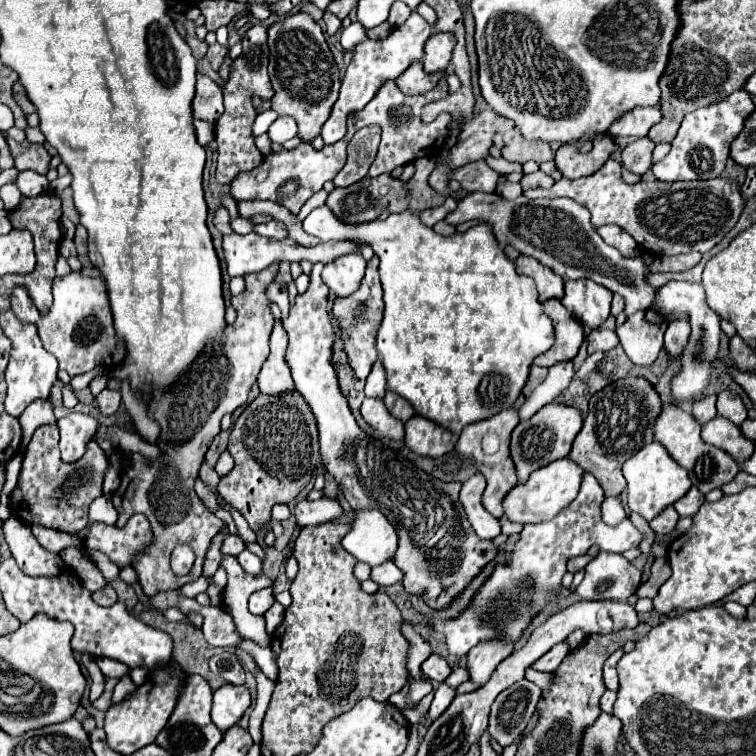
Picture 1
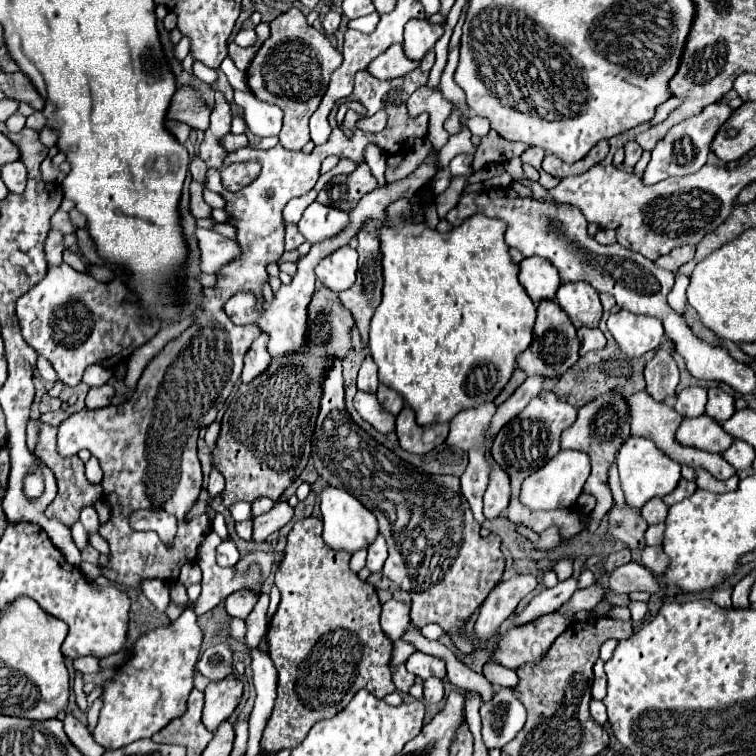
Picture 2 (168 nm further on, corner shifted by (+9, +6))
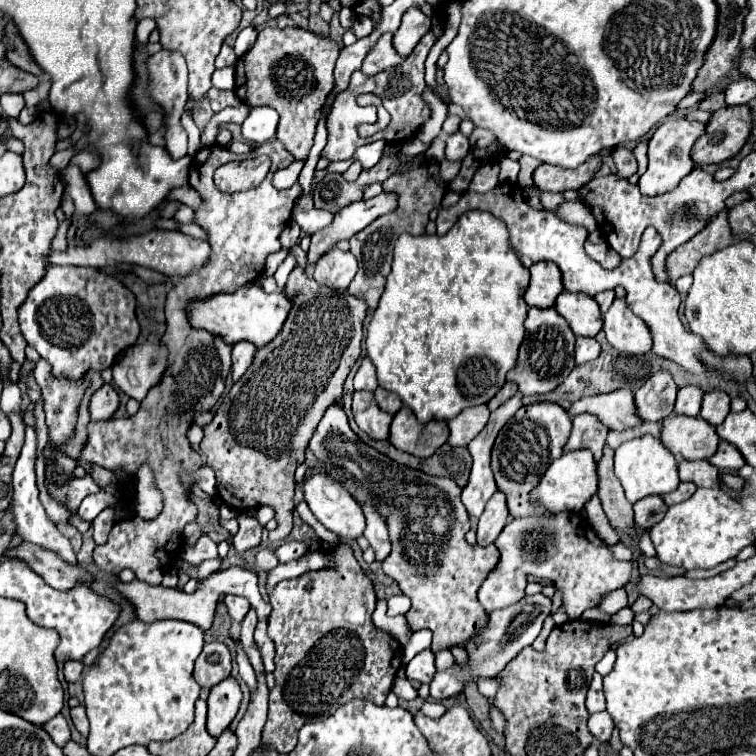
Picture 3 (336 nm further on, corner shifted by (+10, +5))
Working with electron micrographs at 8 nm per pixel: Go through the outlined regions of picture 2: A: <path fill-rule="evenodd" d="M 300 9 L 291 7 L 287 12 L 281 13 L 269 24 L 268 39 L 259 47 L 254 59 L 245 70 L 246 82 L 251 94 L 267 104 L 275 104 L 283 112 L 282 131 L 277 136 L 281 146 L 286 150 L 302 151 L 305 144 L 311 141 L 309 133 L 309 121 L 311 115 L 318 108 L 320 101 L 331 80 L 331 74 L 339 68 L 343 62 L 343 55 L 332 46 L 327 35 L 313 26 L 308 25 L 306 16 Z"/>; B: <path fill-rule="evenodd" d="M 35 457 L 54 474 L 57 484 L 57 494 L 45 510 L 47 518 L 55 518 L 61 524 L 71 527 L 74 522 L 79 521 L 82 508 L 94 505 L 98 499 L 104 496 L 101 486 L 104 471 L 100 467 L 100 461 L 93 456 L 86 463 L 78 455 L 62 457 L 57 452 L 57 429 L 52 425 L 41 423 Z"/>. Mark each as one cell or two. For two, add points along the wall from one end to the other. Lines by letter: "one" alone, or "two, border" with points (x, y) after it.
A: one
B: two, border (84, 463), (83, 473), (85, 477), (93, 483), (100, 484)

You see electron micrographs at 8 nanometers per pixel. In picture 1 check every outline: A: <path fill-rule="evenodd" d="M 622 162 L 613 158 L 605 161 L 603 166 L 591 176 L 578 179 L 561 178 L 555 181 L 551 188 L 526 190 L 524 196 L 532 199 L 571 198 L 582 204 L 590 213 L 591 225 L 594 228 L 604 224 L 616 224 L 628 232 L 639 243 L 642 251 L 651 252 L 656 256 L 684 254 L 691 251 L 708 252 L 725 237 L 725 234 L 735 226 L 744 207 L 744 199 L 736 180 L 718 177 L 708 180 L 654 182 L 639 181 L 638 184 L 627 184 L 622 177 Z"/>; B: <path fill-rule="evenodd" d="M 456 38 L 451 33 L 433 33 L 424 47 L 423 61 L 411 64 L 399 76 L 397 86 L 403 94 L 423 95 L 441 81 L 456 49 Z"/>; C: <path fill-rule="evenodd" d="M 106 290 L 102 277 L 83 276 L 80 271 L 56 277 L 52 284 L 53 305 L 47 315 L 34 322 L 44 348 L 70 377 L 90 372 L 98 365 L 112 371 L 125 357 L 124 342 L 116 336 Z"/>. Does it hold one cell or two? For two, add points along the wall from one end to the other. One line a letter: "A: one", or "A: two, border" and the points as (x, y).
A: one
B: two, border (422, 61), (423, 68), (429, 73), (440, 71), (443, 74)
C: one

